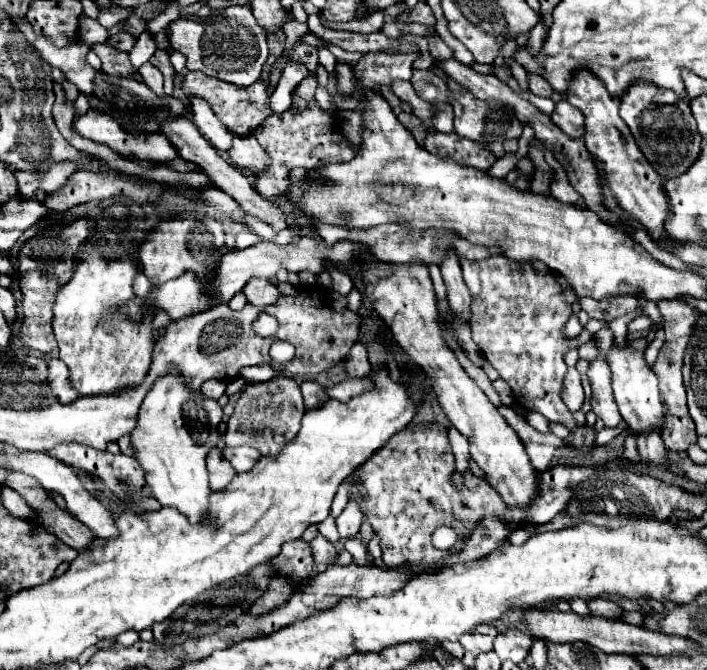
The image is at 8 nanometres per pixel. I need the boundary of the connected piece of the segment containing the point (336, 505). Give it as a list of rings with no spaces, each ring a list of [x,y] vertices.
[[[350,478],[346,479],[339,487],[338,492],[336,493],[332,505],[330,515],[333,518],[338,517],[348,502],[348,490],[350,485]]]

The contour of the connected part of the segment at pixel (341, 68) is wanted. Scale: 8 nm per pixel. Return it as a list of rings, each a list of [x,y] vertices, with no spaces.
[[[336,62],[336,90],[344,98],[350,98],[352,92],[354,92],[352,66],[346,64],[346,62]]]

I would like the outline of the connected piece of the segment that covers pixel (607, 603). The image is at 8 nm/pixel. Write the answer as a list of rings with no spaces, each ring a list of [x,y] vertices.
[[[590,600],[588,608],[590,608],[592,616],[600,616],[600,618],[614,618],[614,620],[618,618],[620,620],[624,614],[624,610],[612,600]]]

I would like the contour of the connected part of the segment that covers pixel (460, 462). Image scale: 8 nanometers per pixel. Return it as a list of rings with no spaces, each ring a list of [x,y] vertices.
[[[448,426],[448,440],[452,446],[452,452],[456,456],[456,466],[462,466],[464,470],[468,470],[468,448],[466,448],[466,436],[462,436],[454,426]]]

